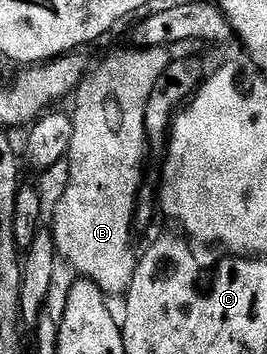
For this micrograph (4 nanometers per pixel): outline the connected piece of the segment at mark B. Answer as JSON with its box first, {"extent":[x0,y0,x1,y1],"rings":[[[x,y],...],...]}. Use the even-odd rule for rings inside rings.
{"extent":[52,46,172,296],"rings":[[[151,46],[149,48],[133,48],[134,50],[118,50],[115,54],[110,54],[98,67],[94,70],[94,75],[83,77],[78,83],[76,91],[76,99],[78,98],[78,107],[72,110],[74,119],[74,131],[70,137],[70,149],[68,151],[68,177],[65,179],[66,191],[62,194],[62,199],[58,202],[58,207],[54,210],[54,224],[52,223],[52,231],[54,233],[54,242],[57,253],[60,255],[61,261],[67,262],[72,269],[78,273],[87,282],[94,282],[107,296],[125,295],[130,289],[132,280],[134,279],[134,268],[136,265],[136,253],[134,254],[134,234],[136,227],[134,222],[135,207],[140,201],[138,194],[138,181],[142,178],[142,161],[146,158],[146,146],[148,147],[148,139],[145,132],[145,106],[148,104],[149,97],[152,94],[152,88],[156,85],[157,78],[166,68],[168,68],[172,54],[169,49],[160,46]]]}

